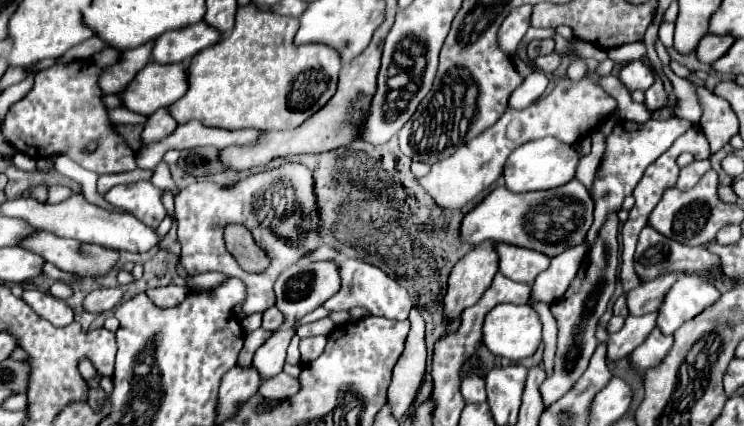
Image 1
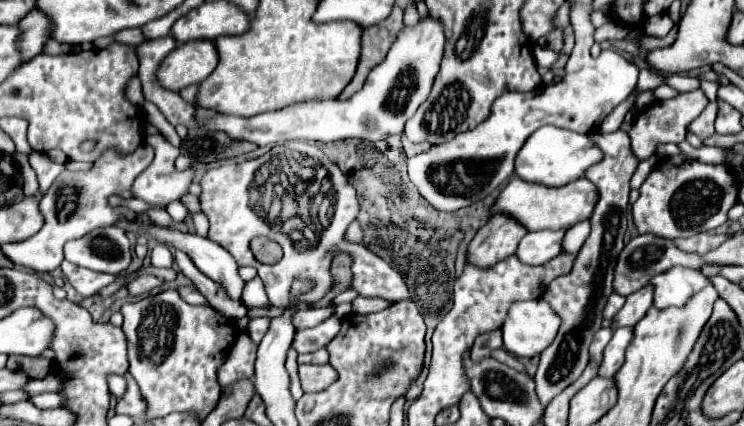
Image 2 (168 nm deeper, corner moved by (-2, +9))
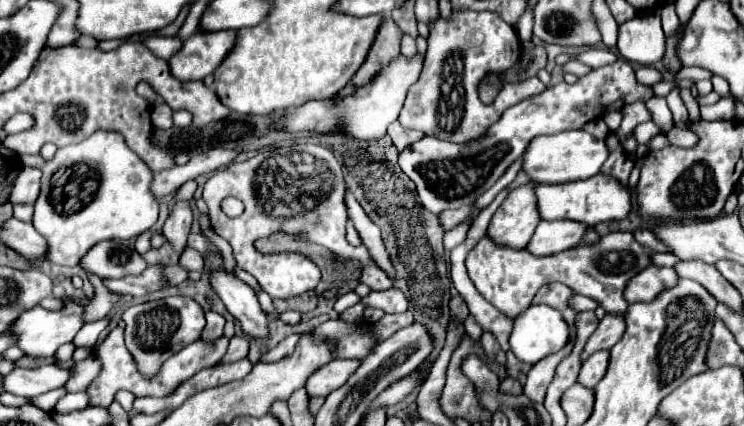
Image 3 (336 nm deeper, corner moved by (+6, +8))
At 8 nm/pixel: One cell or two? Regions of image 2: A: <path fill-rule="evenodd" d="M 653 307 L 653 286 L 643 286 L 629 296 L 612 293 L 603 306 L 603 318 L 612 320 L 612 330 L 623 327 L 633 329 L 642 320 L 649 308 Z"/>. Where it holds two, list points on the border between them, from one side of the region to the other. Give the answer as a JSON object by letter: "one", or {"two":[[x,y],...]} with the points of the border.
{"A":{"two":[[626,297],[621,308],[611,319]]}}

